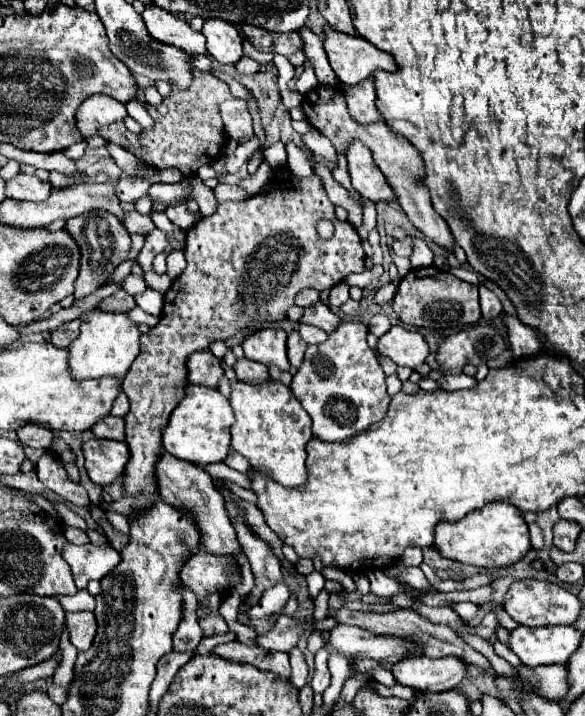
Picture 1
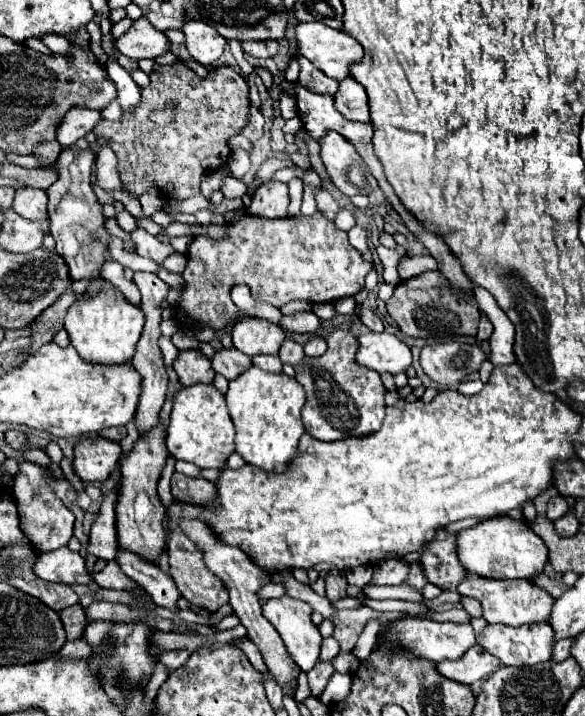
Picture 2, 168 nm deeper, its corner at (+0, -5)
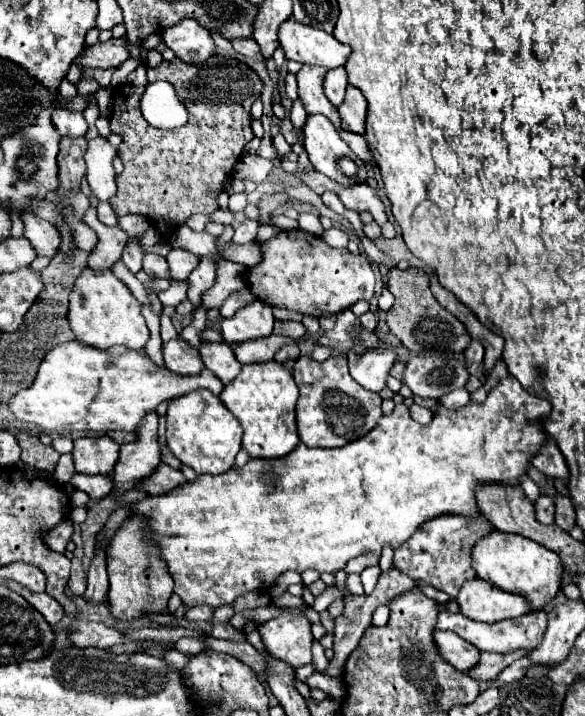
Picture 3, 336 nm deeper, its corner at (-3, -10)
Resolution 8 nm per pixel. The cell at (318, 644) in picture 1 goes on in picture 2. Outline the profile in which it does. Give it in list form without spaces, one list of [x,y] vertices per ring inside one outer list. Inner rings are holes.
[[[283,595],[279,599],[269,599],[263,605],[263,615],[279,631],[289,655],[301,667],[301,671],[311,671],[319,661],[321,639],[317,625],[311,621],[311,607],[303,601]]]

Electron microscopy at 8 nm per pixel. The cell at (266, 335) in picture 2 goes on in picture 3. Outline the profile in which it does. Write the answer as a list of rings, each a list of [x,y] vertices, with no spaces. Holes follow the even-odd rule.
[[[260,300],[236,310],[232,318],[224,318],[220,322],[222,336],[228,344],[270,336],[272,326],[274,326],[272,308]]]

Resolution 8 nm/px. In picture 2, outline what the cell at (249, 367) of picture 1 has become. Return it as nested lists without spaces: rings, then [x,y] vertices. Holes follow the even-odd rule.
[[[221,349],[221,351],[217,351],[211,363],[213,363],[213,369],[217,373],[221,373],[223,377],[227,377],[229,381],[237,379],[241,373],[245,373],[253,365],[251,357],[243,355],[237,349]]]

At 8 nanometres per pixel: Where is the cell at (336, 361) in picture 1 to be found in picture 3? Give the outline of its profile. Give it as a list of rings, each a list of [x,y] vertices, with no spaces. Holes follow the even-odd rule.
[[[334,354],[326,362],[316,362],[312,356],[300,356],[292,368],[300,390],[296,406],[300,442],[308,448],[340,448],[366,436],[380,420],[382,398],[376,392],[364,390],[348,374],[344,354]]]

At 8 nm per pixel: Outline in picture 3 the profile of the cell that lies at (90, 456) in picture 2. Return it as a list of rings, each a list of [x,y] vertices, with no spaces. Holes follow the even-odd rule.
[[[108,436],[74,440],[72,458],[74,458],[76,472],[112,474],[114,464],[118,460],[118,450],[120,450],[120,446]]]

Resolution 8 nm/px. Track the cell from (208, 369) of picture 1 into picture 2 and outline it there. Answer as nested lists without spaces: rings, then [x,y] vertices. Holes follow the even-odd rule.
[[[199,349],[181,351],[179,357],[173,363],[173,369],[175,369],[183,387],[197,385],[197,383],[207,383],[209,385],[215,377],[211,361]]]

